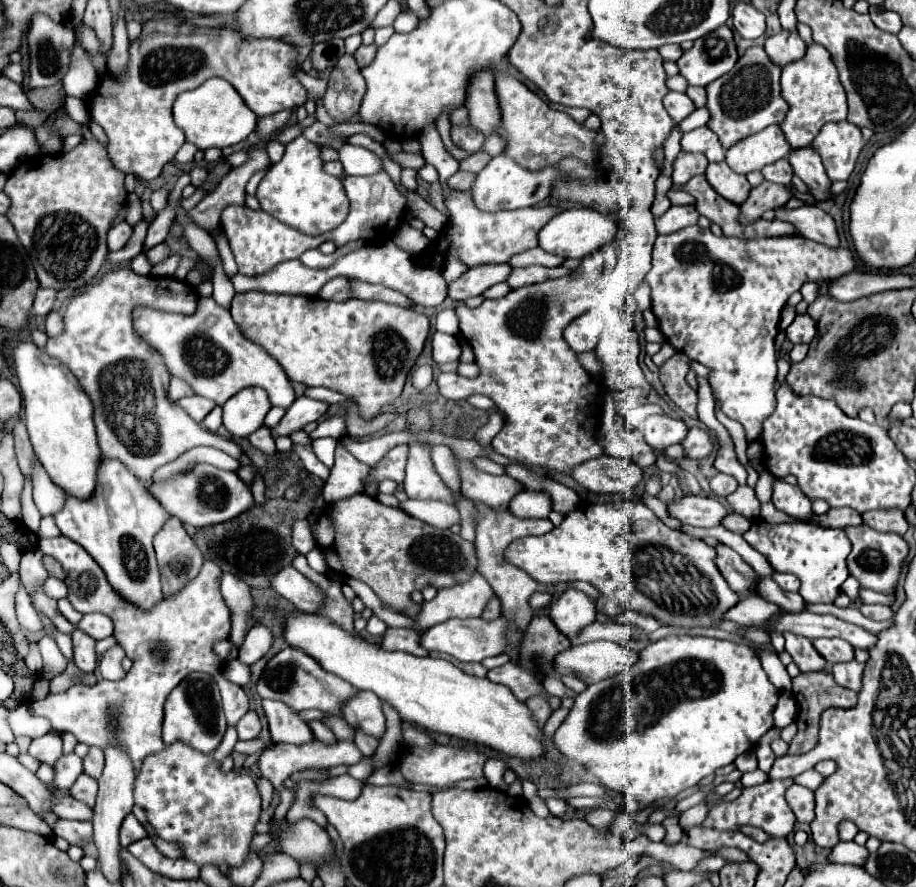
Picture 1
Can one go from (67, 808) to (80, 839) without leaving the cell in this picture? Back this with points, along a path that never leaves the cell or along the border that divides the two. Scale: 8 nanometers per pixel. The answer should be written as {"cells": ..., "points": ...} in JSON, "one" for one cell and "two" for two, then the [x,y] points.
{"cells":"two","points":[[58,818],[73,821],[92,821]]}

